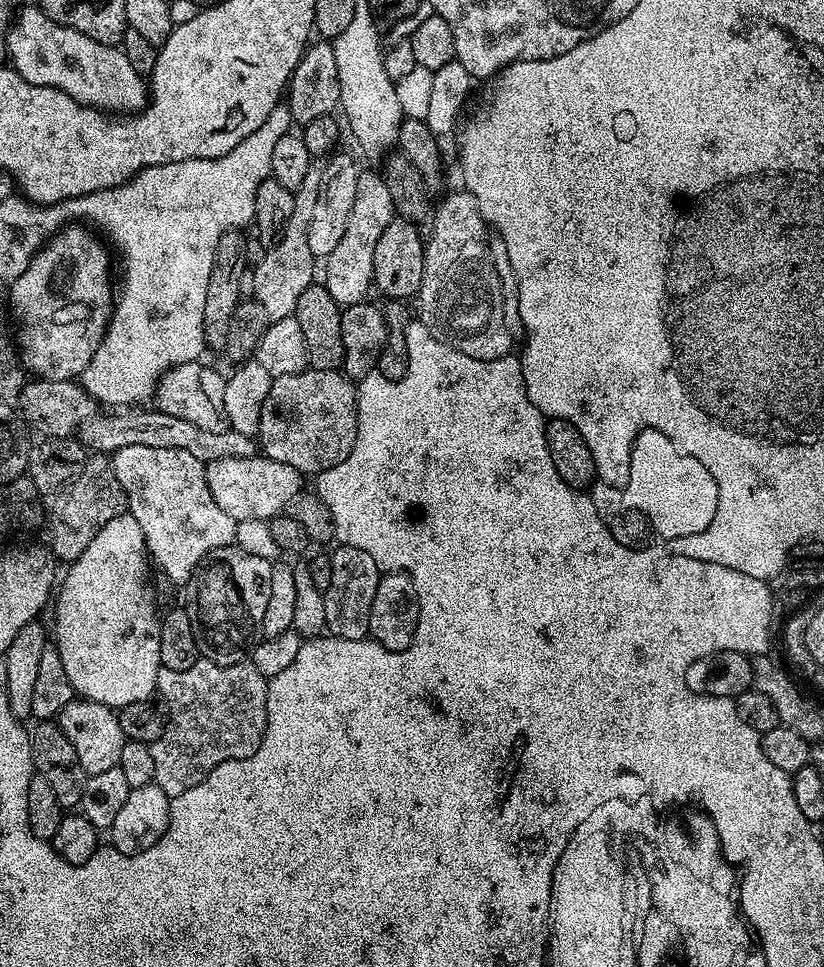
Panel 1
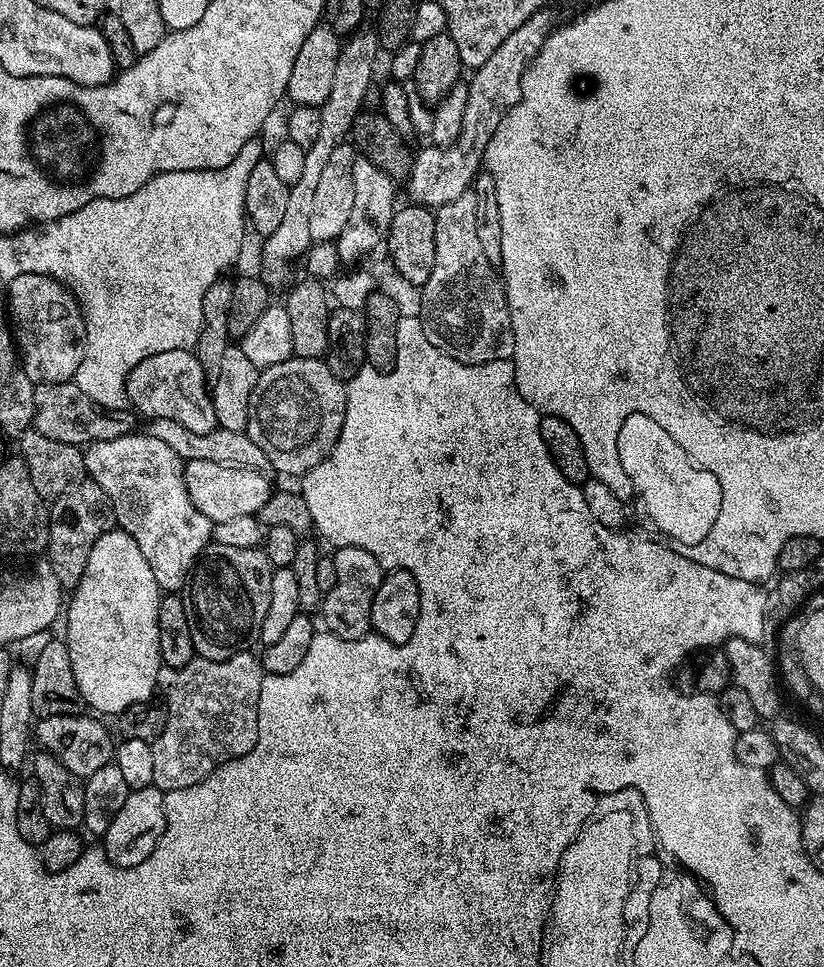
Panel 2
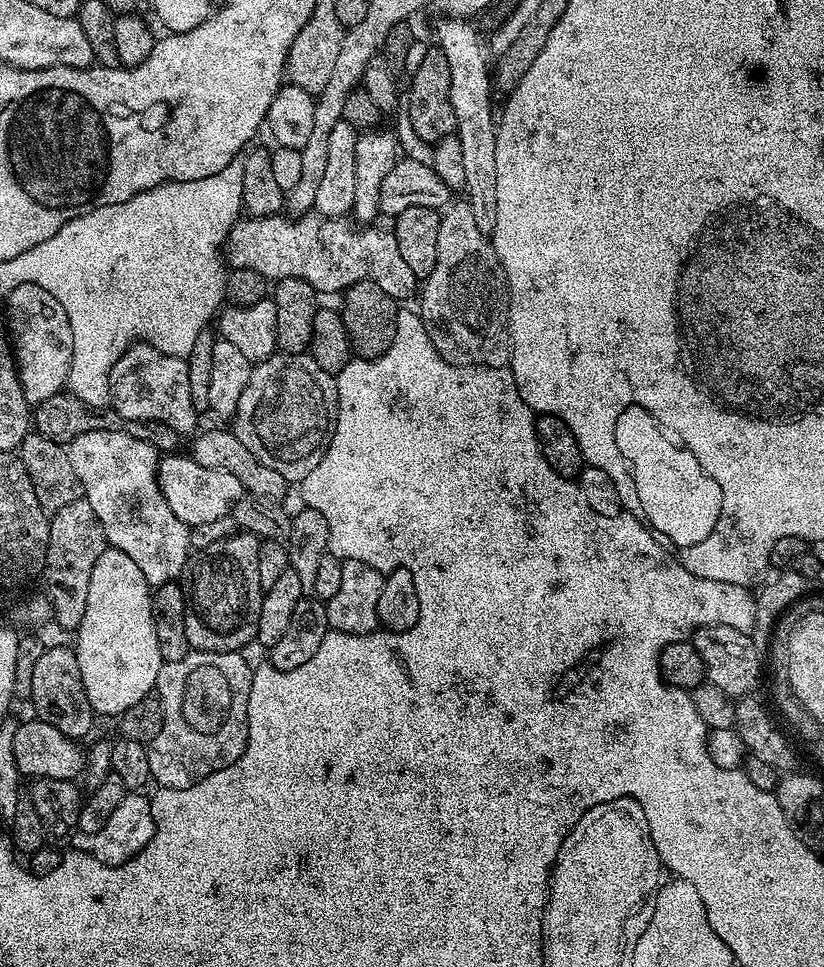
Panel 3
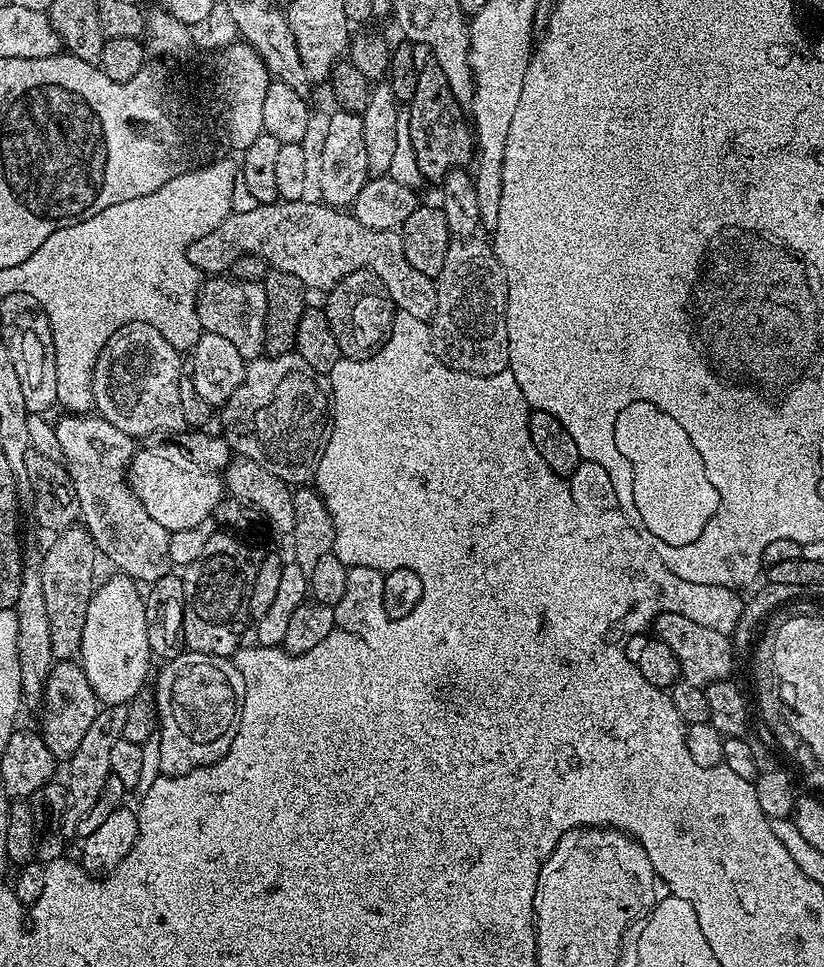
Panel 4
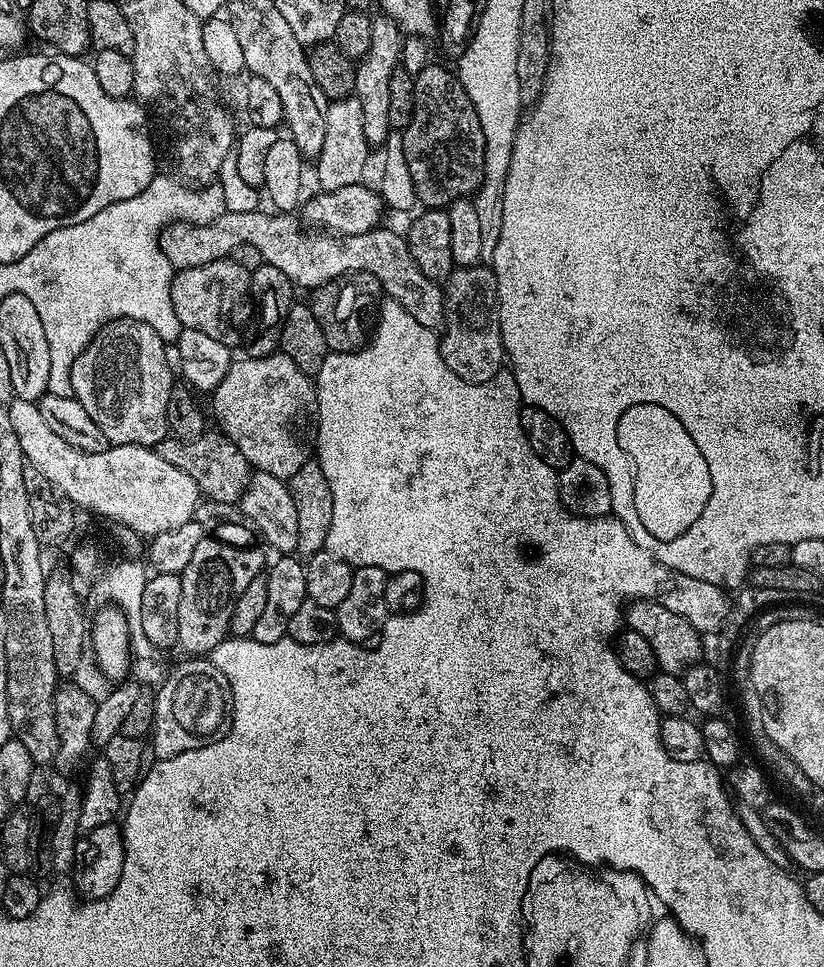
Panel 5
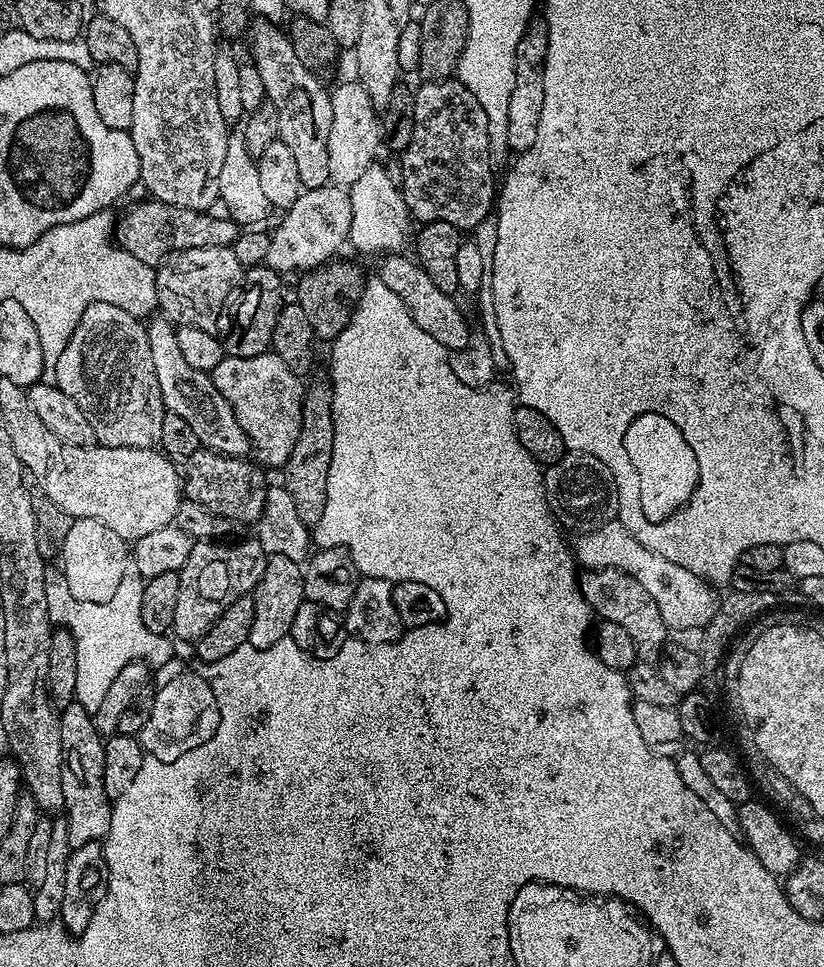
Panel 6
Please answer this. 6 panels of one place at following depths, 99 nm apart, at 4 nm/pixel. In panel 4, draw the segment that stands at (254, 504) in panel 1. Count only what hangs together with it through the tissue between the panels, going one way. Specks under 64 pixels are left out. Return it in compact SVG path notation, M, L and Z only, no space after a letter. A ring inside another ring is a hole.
M137 451L128 465L127 482L132 493L142 502L146 514L158 522L167 532L187 530L212 515L218 502L226 496L226 489L219 475L199 472L197 468L188 468L184 464L177 466L162 458L157 452Z

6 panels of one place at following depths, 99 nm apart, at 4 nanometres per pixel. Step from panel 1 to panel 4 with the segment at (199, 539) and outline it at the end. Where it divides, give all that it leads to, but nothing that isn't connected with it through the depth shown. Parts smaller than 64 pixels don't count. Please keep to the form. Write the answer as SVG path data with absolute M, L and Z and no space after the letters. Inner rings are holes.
M64 414L60 421L55 421L58 446L67 452L71 460L72 475L75 476L76 488L79 489L80 500L83 501L84 516L87 516L88 525L91 525L96 540L110 557L113 569L119 570L125 576L131 576L137 582L151 582L169 571L168 540L170 533L142 506L142 502L132 493L127 482L128 465L132 463L134 455L133 437L128 436L118 426L110 426L98 414Z

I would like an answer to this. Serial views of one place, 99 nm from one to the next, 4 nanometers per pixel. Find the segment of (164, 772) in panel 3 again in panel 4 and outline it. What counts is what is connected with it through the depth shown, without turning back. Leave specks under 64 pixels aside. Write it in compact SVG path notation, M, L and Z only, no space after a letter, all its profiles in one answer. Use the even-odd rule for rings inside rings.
M187 650L178 658L167 661L161 668L164 669L161 670L156 684L154 680L156 705L160 708L160 723L158 725L159 771L169 776L179 776L182 772L189 772L191 768L217 764L228 753L238 734L242 702L246 694L242 674L227 656L211 656Z

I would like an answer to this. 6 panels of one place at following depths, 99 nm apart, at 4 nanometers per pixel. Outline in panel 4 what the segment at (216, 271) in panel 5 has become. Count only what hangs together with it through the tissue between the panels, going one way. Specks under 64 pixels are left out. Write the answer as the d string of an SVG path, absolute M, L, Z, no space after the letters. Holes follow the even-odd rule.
M216 274L201 283L196 294L196 313L201 329L228 339L245 362L259 360L264 355L264 331L266 330L266 290L255 280L237 280L224 274Z

